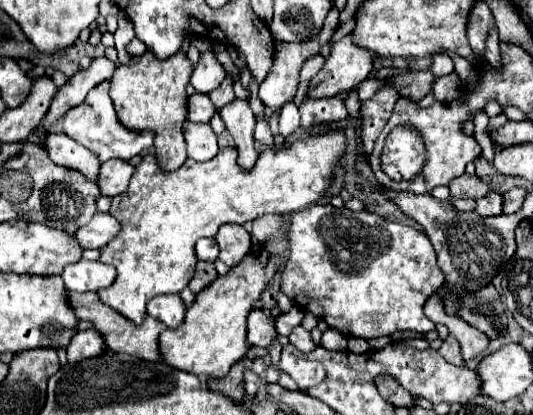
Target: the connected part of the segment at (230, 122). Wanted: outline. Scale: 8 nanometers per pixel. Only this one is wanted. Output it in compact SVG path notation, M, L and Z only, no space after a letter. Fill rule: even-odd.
M235 98L227 106L219 110L219 116L223 118L229 134L235 140L235 146L239 150L239 166L249 170L257 162L257 150L253 146L253 128L255 128L255 116L251 112L249 100Z

